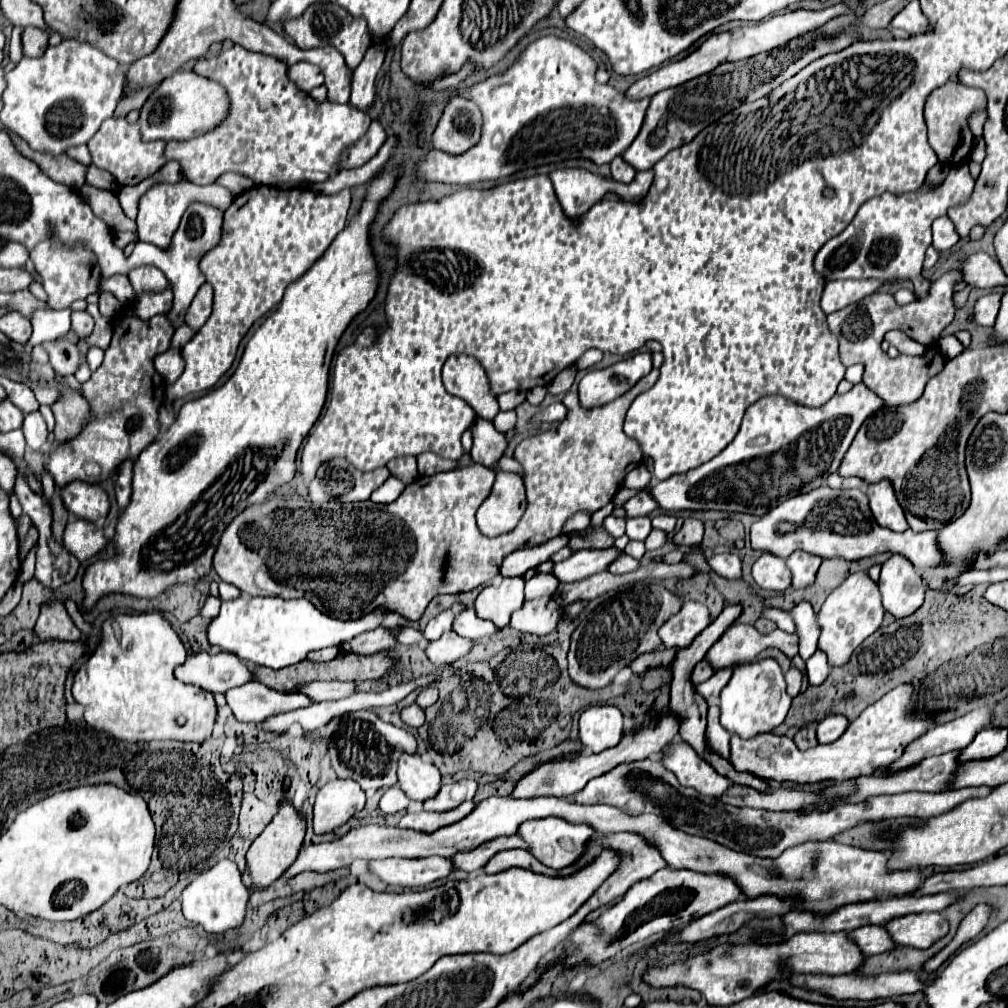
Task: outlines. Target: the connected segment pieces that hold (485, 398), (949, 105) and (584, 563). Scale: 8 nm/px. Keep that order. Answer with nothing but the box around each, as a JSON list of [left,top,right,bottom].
[[442,354,500,420],[924,80,986,164],[552,548,620,582]]

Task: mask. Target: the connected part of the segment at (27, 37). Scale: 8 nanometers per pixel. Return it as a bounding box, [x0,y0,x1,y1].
[22,26,48,58]

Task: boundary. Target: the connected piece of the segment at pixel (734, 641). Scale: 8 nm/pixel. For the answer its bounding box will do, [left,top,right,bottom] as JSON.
[706,624,798,670]

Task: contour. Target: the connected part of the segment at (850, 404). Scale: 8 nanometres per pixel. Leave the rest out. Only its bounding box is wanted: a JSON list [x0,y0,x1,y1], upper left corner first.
[650,384,884,516]

